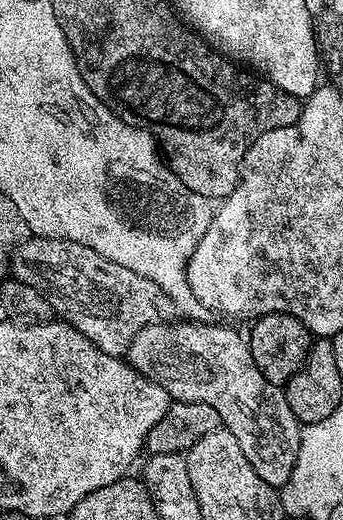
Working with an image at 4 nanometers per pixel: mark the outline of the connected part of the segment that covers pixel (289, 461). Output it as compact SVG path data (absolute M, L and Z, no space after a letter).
M170 320L156 322L143 328L131 340L127 351L127 361L143 378L150 378L167 388L170 399L179 402L202 402L211 404L215 412L219 412L221 426L231 431L239 440L247 460L254 466L255 472L267 484L280 488L291 476L295 468L295 460L299 456L302 423L297 421L295 412L291 412L291 404L287 404L287 396L282 387L271 384L255 368L255 360L251 360L249 343L237 330L229 326L208 326L208 321Z

